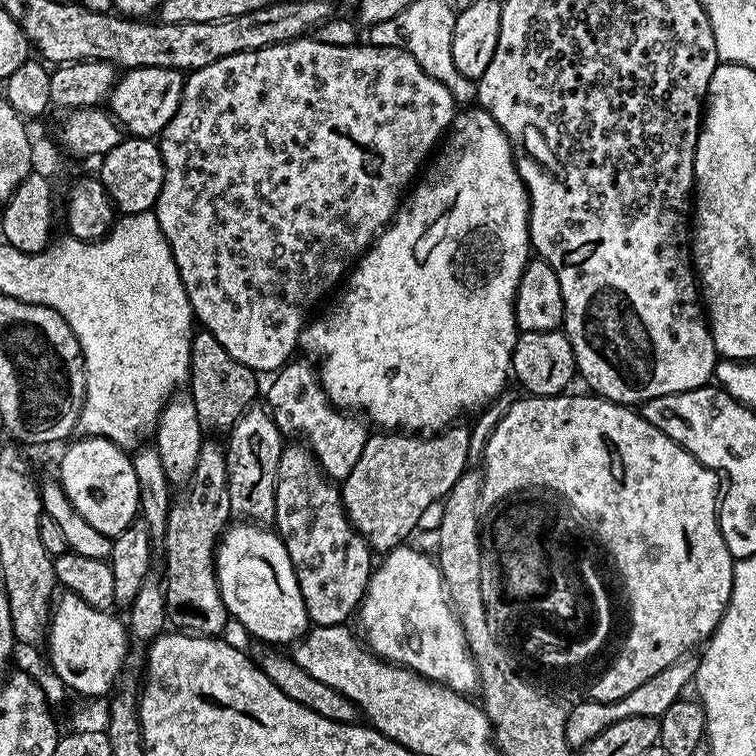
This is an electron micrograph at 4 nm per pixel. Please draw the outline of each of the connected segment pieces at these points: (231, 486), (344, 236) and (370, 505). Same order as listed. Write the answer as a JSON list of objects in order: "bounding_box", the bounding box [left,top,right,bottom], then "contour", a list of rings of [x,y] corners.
[{"bounding_box":[224,407,286,522],"contour":[[[249,407],[226,432],[228,436],[228,453],[224,456],[224,468],[228,471],[226,504],[235,515],[236,512],[240,515],[237,517],[245,521],[272,522],[276,518],[276,471],[280,456],[286,447],[286,440],[280,427],[272,421],[267,411],[263,407],[256,407]]]},{"bounding_box":[154,38,458,374],"contour":[[[301,38],[230,54],[226,58],[218,58],[218,62],[210,62],[210,66],[187,73],[182,102],[178,102],[174,118],[170,118],[158,137],[164,181],[154,211],[158,226],[162,226],[162,234],[166,234],[166,242],[174,254],[182,286],[190,298],[192,315],[199,327],[214,334],[230,358],[238,358],[238,362],[257,374],[275,373],[289,363],[293,359],[292,351],[297,351],[300,333],[309,323],[308,311],[336,283],[339,285],[347,277],[353,265],[371,248],[372,241],[395,216],[410,185],[452,127],[457,111],[458,105],[450,90],[446,90],[442,82],[430,78],[430,74],[418,66],[405,48],[381,48],[371,42],[334,46],[315,38]]]},{"bounding_box":[340,426,468,554],"contour":[[[449,426],[435,434],[401,434],[396,430],[384,430],[369,435],[362,450],[362,458],[358,458],[354,470],[350,470],[340,488],[344,513],[353,528],[367,540],[369,548],[387,554],[393,548],[401,547],[407,541],[404,539],[419,529],[422,514],[426,514],[426,506],[441,503],[449,495],[447,492],[459,482],[468,464],[468,432],[456,427],[460,426]]]}]

